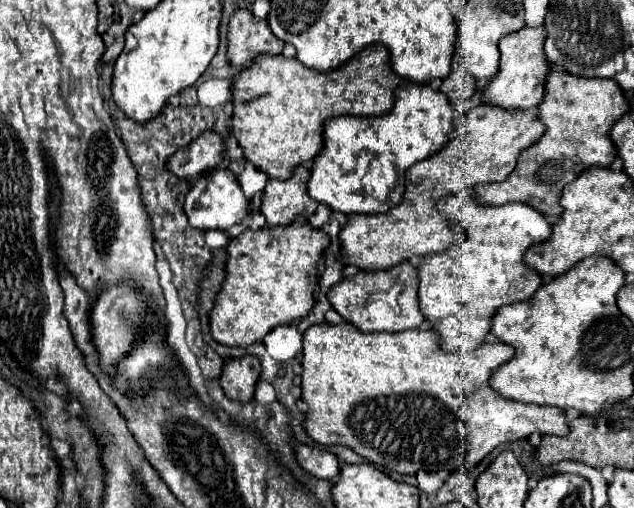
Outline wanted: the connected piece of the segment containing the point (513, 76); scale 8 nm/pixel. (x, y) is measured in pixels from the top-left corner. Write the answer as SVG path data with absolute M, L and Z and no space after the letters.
M523 27L517 33L505 35L499 41L499 71L489 81L487 87L479 89L479 101L485 107L501 107L507 111L523 111L527 115L535 115L537 105L543 99L543 81L549 73L549 61L543 53L545 27Z

